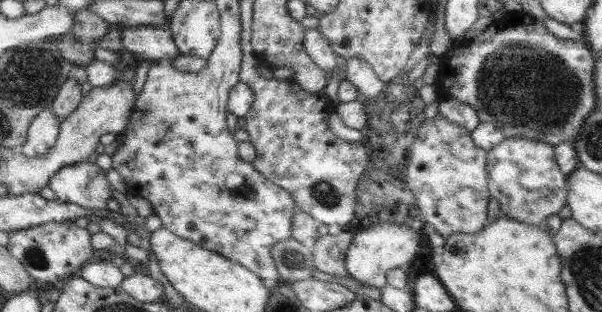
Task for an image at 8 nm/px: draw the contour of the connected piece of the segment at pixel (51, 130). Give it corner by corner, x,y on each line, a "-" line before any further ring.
51,108
42,110
29,125
27,138
21,148
23,155
28,158
44,156
55,145
59,131
59,117

